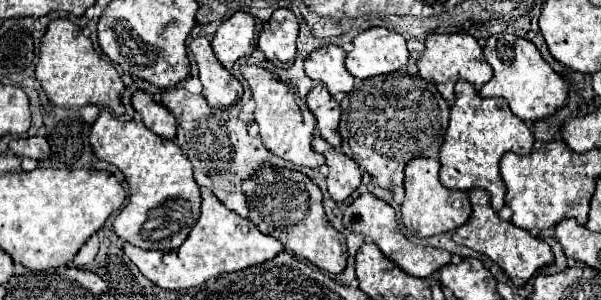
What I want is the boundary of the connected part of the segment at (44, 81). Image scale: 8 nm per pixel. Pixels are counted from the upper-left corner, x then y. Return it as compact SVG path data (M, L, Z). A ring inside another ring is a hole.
M58 18L50 22L46 36L42 38L40 58L36 64L36 80L44 88L48 100L56 106L86 106L94 104L110 110L112 114L124 114L120 98L124 92L124 84L116 72L116 68L106 62L94 48L88 36L84 36L82 28L70 22L68 18Z

